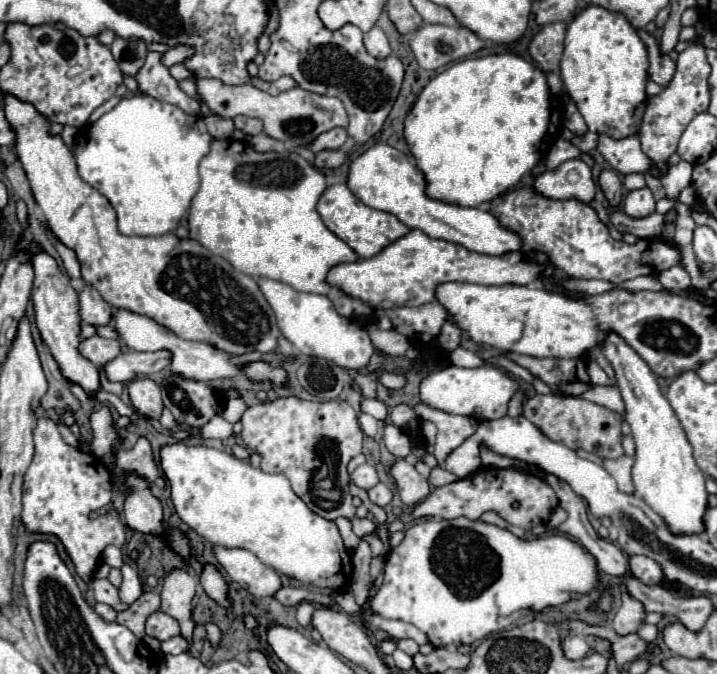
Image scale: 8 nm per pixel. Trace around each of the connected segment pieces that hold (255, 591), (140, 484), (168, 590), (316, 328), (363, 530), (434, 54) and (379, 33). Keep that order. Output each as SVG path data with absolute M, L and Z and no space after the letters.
M215 546L215 558L233 582L241 584L247 592L257 598L273 596L281 588L279 574L273 568L265 566L249 550Z
M125 474L125 480L131 486L123 508L127 526L143 534L165 534L161 524L163 508L161 502L151 494L151 484L135 474Z
M173 568L165 576L163 588L161 588L161 612L173 616L179 622L181 636L187 642L193 642L193 630L195 630L195 622L191 616L195 586L197 586L197 580L191 574L187 574L181 568Z
M259 278L257 282L259 282L263 296L267 298L267 302L271 304L275 312L279 330L295 346L297 352L331 360L343 368L361 370L367 366L375 350L367 330L361 328L359 324L353 324L349 318L339 316L339 312L333 308L333 302L327 296L299 292L283 282L275 282L269 278Z
M353 518L353 532L361 538L361 536L365 536L365 534L369 534L369 532L375 532L377 530L377 526L375 526L375 522L373 520L369 520L369 518Z
M423 24L411 34L409 46L421 68L437 70L477 52L485 42L465 26Z
M373 26L373 28L365 34L363 42L365 42L367 52L369 52L371 56L375 56L375 58L387 58L387 56L391 54L389 40L387 40L385 32L383 32L379 26Z

